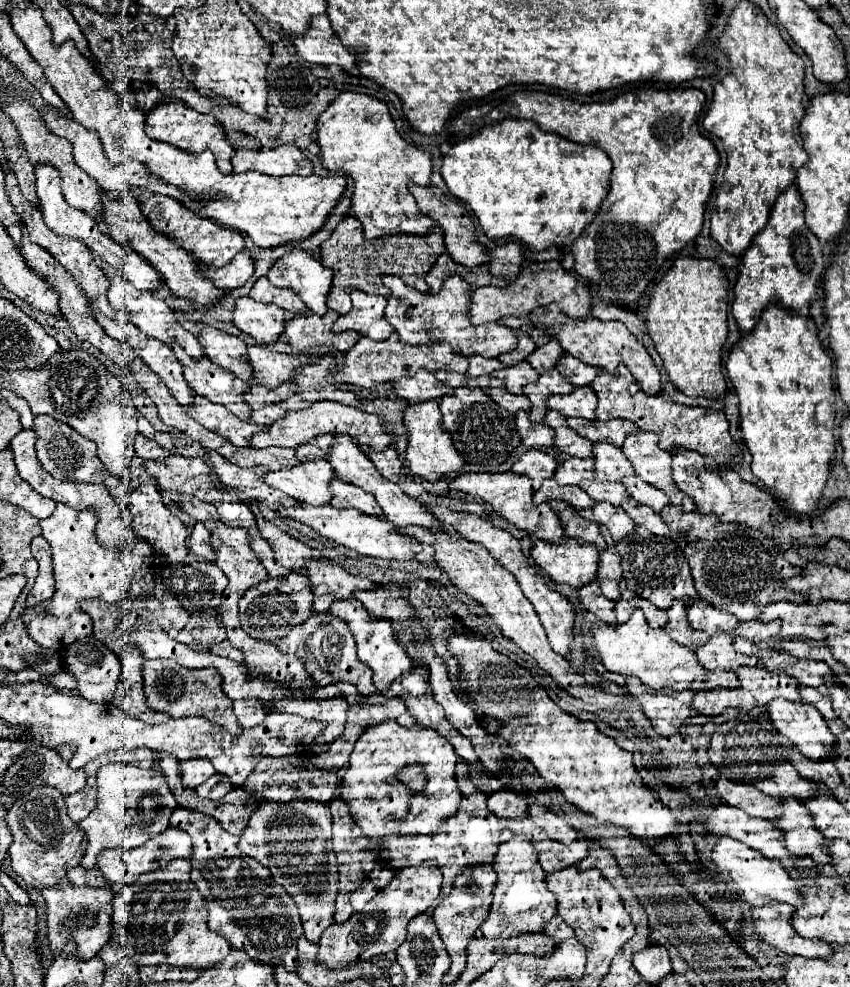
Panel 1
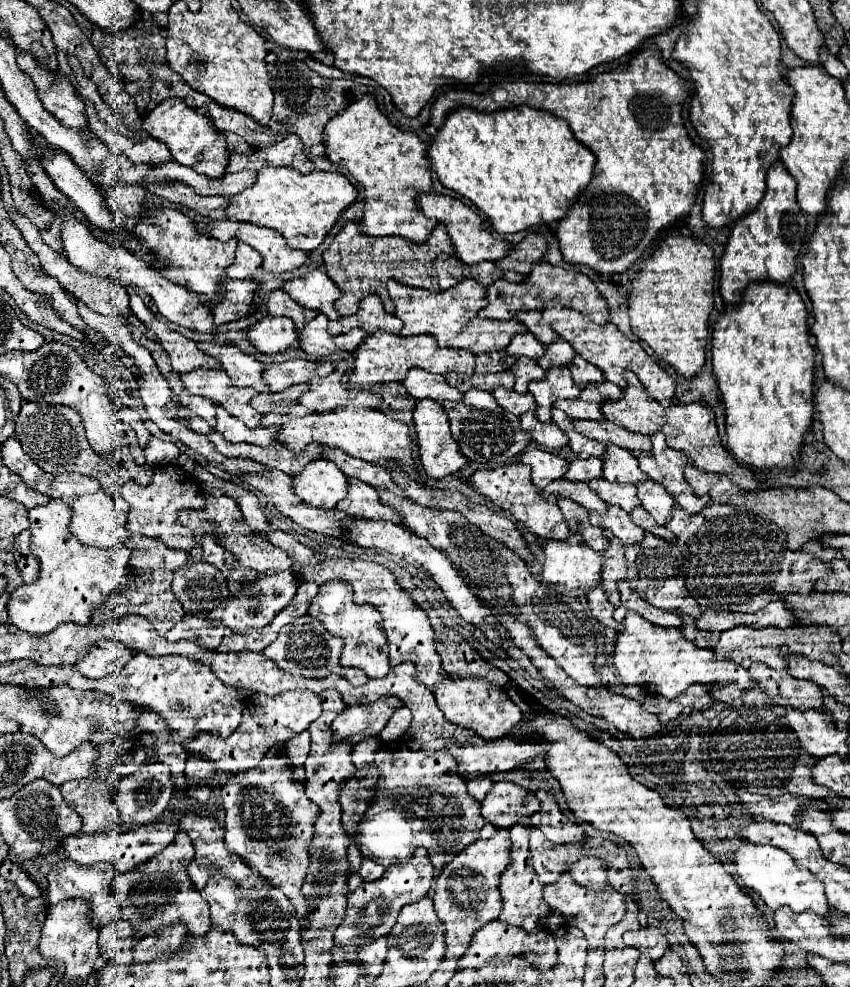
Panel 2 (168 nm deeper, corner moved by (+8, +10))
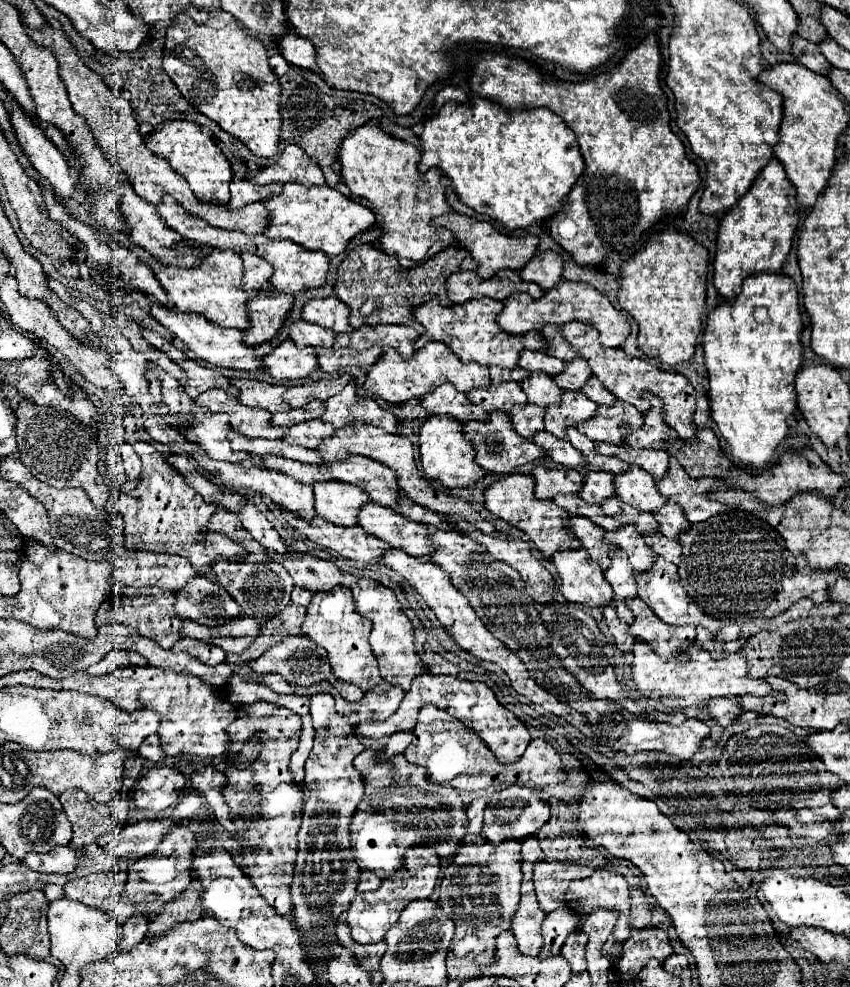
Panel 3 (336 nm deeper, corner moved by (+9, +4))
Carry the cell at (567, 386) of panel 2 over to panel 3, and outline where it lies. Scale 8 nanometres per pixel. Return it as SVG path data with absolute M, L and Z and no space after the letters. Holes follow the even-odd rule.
M563 391L559 405L549 405L545 413L545 431L565 439L565 429L595 415L597 405L579 391Z

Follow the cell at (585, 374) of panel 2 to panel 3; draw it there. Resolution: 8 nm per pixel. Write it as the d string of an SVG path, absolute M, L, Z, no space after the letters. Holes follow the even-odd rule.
M593 375L593 377L589 377L587 379L587 383L583 385L583 389L581 389L581 393L585 393L591 401L595 401L595 403L603 403L603 405L613 405L613 401L615 401L615 397L601 385L601 381Z

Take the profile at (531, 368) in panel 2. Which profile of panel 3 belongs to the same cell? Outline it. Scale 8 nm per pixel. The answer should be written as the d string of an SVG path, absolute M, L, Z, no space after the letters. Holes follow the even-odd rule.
M531 373L525 381L521 381L521 389L527 395L527 401L533 405L547 407L549 403L559 403L561 389L547 373Z

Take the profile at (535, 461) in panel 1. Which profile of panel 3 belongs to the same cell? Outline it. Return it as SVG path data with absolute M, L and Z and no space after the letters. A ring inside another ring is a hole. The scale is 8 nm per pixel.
M537 465L533 469L535 479L535 497L551 499L557 493L577 493L583 485L583 477L579 477L577 469L551 469L545 465Z

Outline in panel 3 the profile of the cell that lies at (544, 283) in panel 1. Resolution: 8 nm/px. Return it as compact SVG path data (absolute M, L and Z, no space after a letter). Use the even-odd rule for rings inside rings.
M559 281L553 289L545 291L541 299L533 299L527 293L515 293L511 295L505 305L503 311L497 315L497 325L507 331L507 333L527 333L533 329L541 329L543 323L555 323L555 325L563 325L567 321L583 321L587 325L593 325L599 331L599 341L605 347L623 347L625 337L629 335L629 323L627 319L611 305L611 301L599 293L595 287L591 287L589 283L575 283L575 281Z

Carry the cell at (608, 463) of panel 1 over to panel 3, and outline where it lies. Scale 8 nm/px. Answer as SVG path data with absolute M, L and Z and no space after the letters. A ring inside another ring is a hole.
M631 465L625 473L615 475L613 487L619 499L643 511L655 511L659 505L667 503L667 499L655 489L655 479L635 465Z

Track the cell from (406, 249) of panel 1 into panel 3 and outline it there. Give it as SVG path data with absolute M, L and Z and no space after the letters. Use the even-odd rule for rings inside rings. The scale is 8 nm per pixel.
M361 243L357 249L349 251L349 255L339 263L337 273L335 273L333 293L345 305L349 305L349 309L351 309L349 325L353 329L359 329L361 323L365 321L365 317L361 315L359 309L369 299L377 305L375 311L371 313L371 325L377 325L377 323L405 323L405 325L411 325L411 321L415 319L413 313L411 313L411 307L421 305L431 297L445 295L443 281L451 273L455 273L455 271L473 271L473 269L475 269L475 261L461 247L443 249L441 253L433 255L425 263L421 263L413 269L405 269L405 267L399 265L399 261L393 255L389 255L381 249L375 249L373 245Z

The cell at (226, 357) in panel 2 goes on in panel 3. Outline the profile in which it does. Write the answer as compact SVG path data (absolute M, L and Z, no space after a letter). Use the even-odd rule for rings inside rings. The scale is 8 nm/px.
M231 379L231 383L239 389L237 399L241 405L261 407L271 413L291 409L281 399L281 393L285 391L283 385L273 385L273 383L265 383L265 381L251 381L251 379Z

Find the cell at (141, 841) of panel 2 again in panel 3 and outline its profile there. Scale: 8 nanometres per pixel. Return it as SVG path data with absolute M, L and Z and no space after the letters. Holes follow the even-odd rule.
M59 845L49 853L29 853L23 859L25 865L29 865L33 871L43 873L73 873L79 863L79 849L71 849L69 845Z

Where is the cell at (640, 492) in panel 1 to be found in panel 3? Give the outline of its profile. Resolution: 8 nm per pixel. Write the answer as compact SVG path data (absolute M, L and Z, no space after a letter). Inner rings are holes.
M665 503L663 507L653 511L653 517L659 523L659 533L663 533L669 539L677 539L683 529L689 529L689 521L683 515L683 509L675 503Z

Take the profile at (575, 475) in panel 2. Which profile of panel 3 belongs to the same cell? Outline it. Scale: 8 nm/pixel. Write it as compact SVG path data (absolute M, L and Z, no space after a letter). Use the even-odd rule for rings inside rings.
M589 471L583 479L583 487L579 491L579 497L583 497L587 503L601 503L603 499L615 495L611 489L611 473L607 471Z

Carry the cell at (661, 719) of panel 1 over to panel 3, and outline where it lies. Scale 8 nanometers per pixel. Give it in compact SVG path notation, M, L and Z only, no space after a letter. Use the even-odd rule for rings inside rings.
M719 697L719 699L707 699L705 701L705 707L709 709L709 715L711 719L721 725L721 727L727 727L733 723L733 719L743 713L743 709L731 701L731 699L725 699L725 697Z

